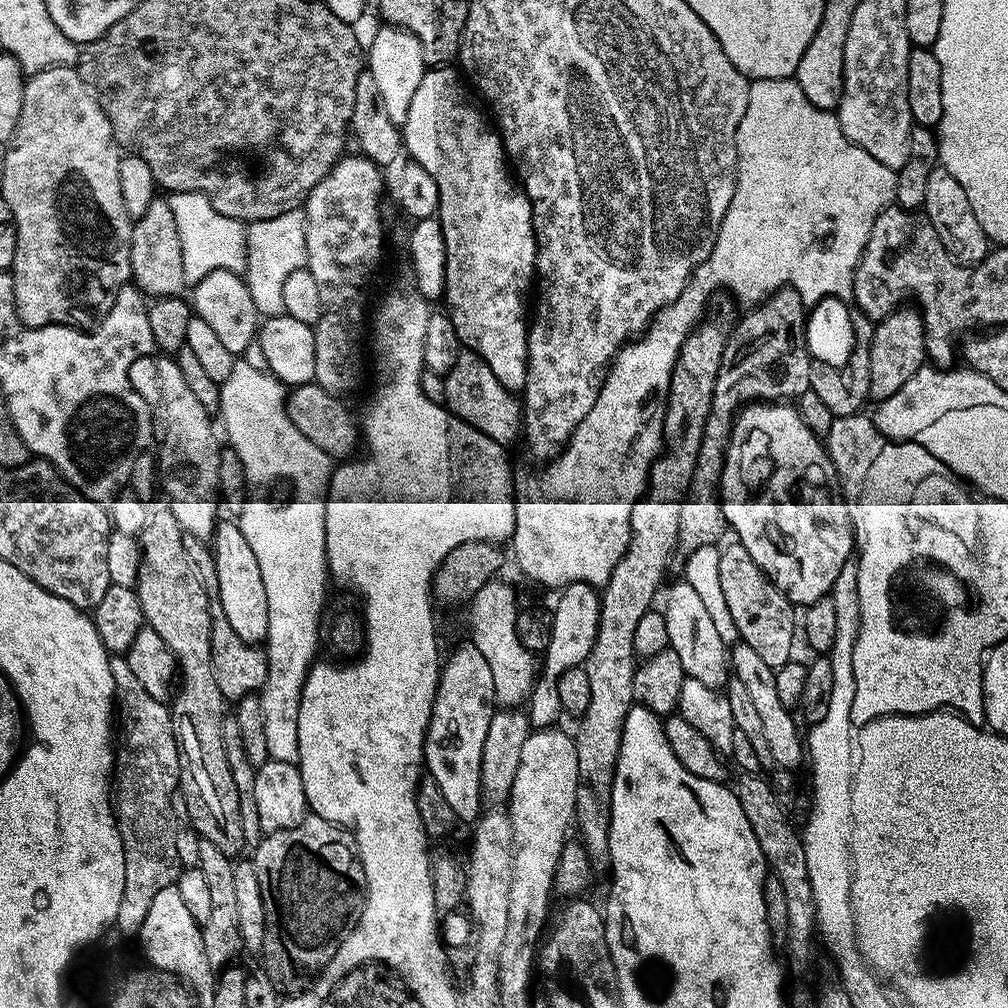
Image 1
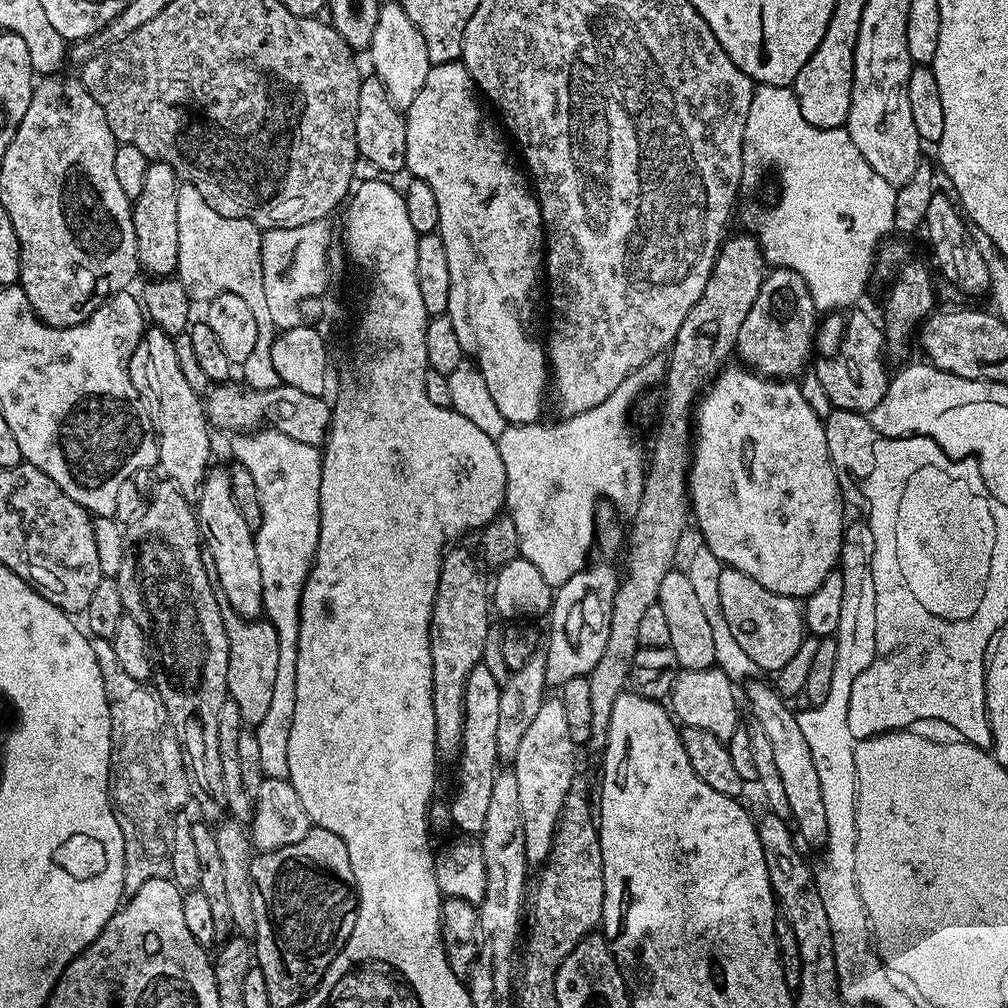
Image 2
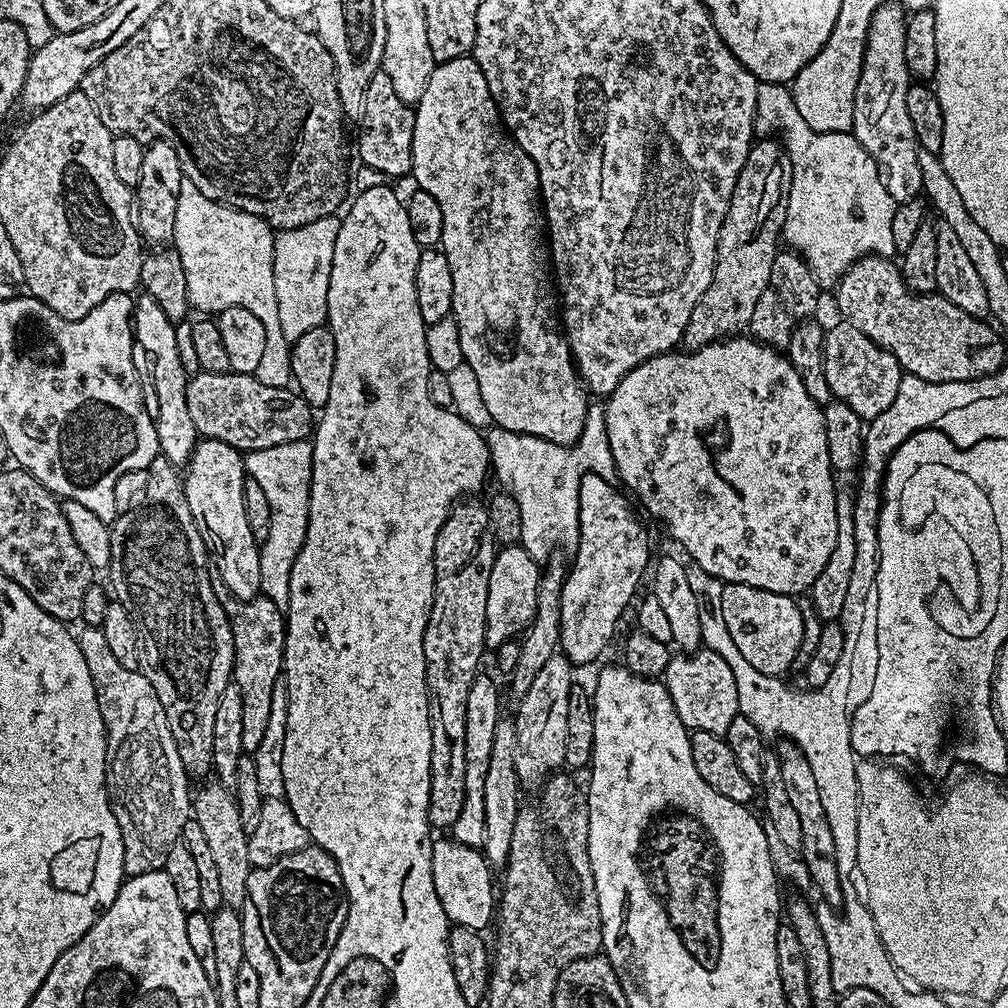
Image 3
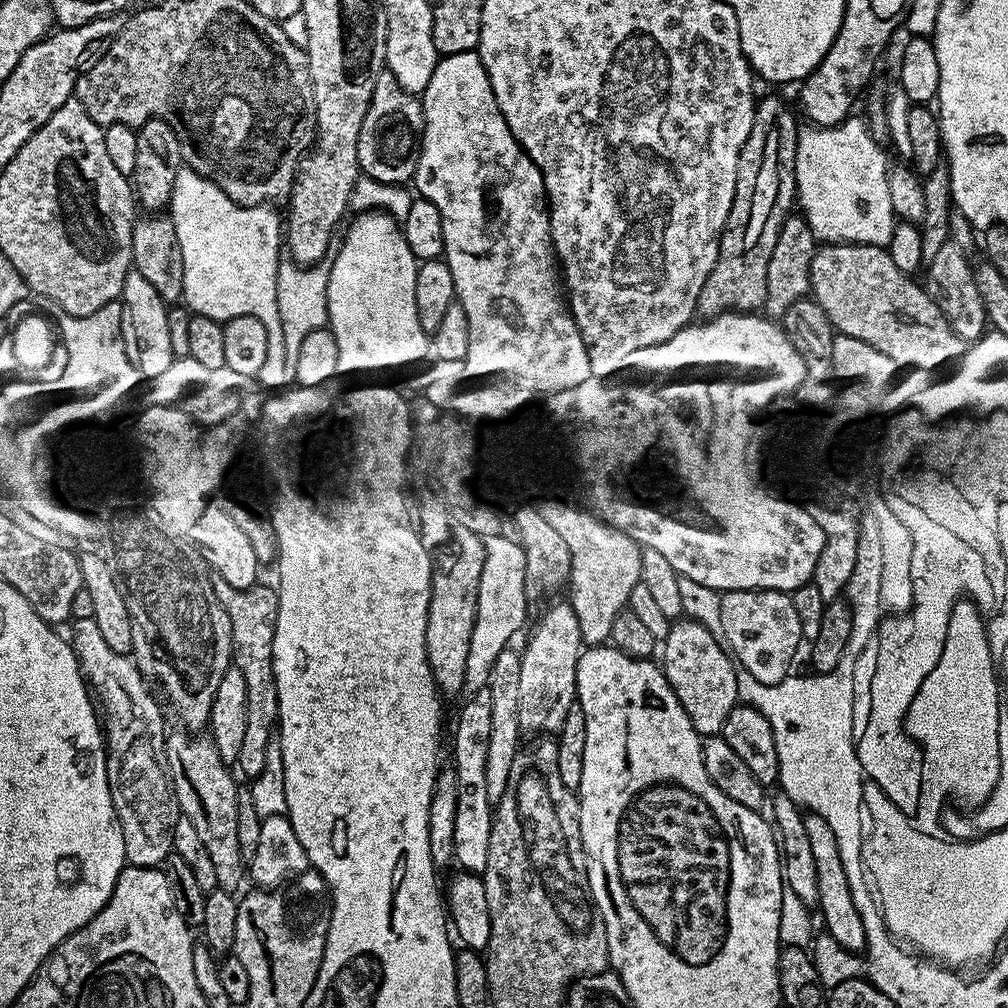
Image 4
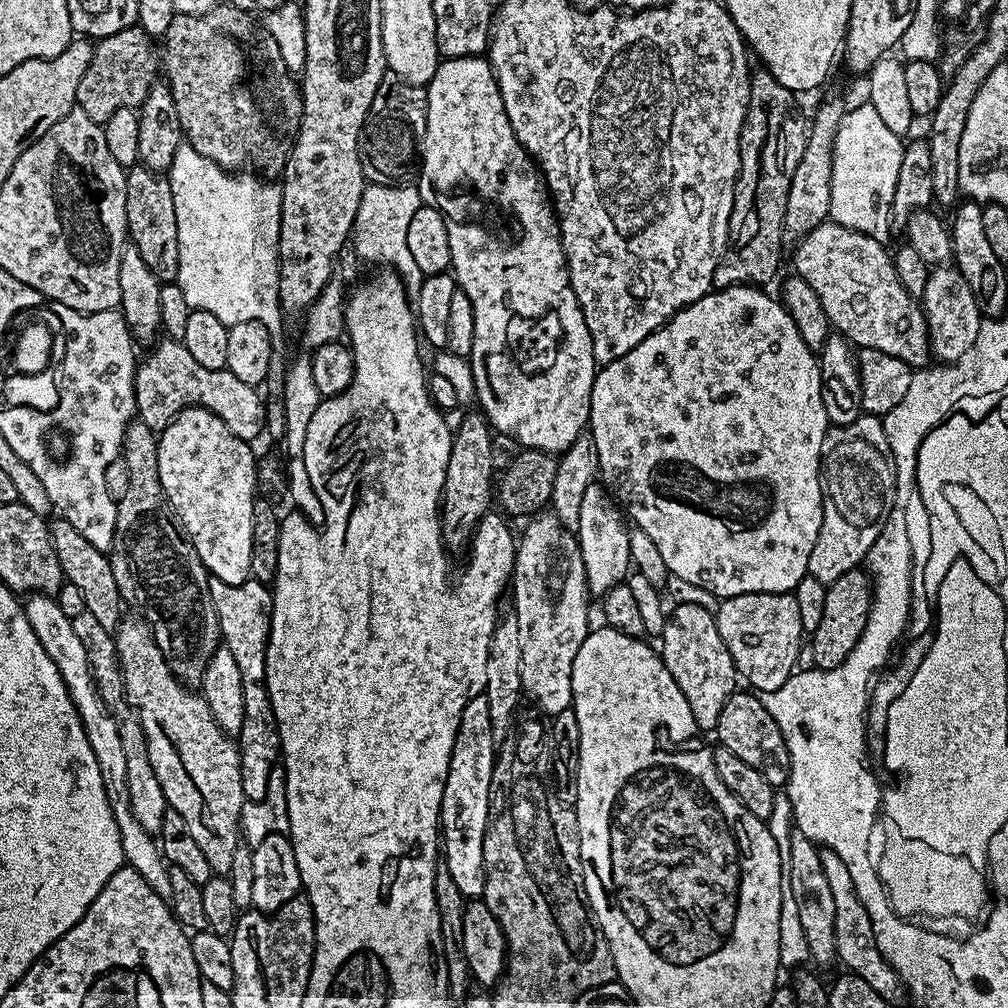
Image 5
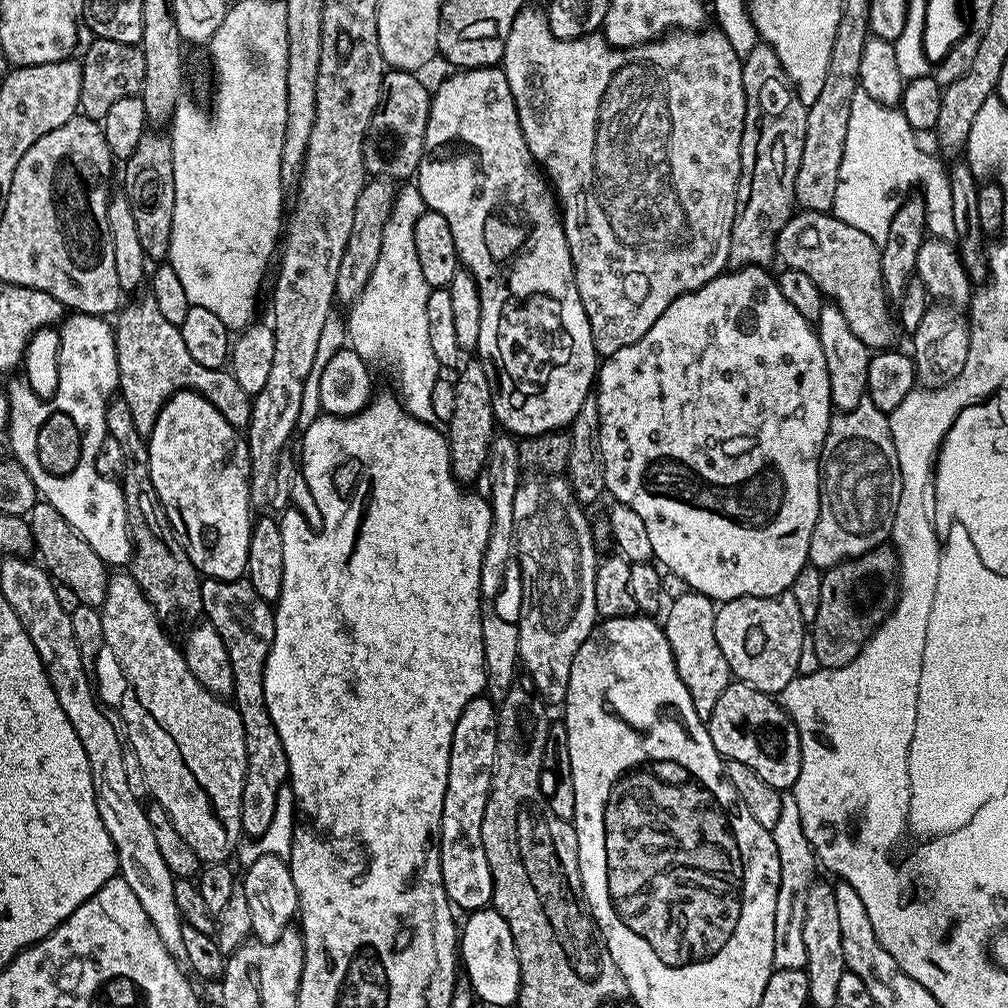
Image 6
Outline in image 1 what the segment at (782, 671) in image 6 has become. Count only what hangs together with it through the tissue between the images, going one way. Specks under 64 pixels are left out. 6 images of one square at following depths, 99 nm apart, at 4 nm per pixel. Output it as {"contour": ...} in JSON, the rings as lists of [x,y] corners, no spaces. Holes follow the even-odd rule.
{"contour":[[[739,542],[731,543],[720,548],[718,573],[737,634],[743,644],[751,646],[761,656],[766,666],[773,670],[780,669],[793,659],[792,643],[798,640],[798,616],[792,613],[794,605],[776,589],[767,574],[759,568],[758,562],[750,558],[750,550],[746,550],[746,546]]]}

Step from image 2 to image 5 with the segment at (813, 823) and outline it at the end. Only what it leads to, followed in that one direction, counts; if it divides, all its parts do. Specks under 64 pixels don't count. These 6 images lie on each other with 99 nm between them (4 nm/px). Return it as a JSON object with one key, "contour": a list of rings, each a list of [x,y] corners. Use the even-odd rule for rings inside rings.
{"contour":[[[824,850],[821,851],[822,870],[826,870],[826,883],[830,886],[830,895],[834,897],[834,942],[836,943],[836,960],[844,963],[849,973],[858,978],[862,978],[862,982],[866,982],[866,986],[870,986],[870,990],[874,990],[883,1000],[895,1002],[902,993],[902,985],[896,971],[886,962],[884,953],[878,950],[876,939],[874,938],[874,926],[870,922],[870,914],[866,914],[866,906],[862,906],[862,898],[858,898],[858,890],[854,886],[854,878],[850,878],[850,870],[846,870],[846,862],[842,862],[842,858],[838,858],[838,854]]]}

